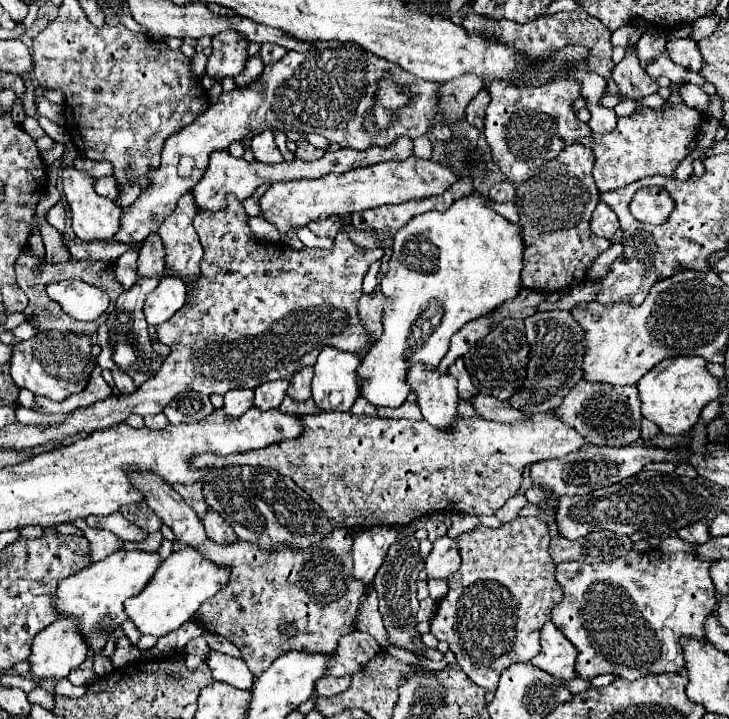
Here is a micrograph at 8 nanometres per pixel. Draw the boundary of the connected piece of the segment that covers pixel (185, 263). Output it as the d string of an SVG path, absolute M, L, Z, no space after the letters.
M188 192L178 200L176 210L162 222L162 226L158 230L158 236L162 238L162 244L164 244L164 250L166 250L166 272L168 272L168 276L176 276L186 284L188 302L192 300L190 298L192 282L200 276L200 260L202 260L202 246L200 246L200 240L198 240L198 236L194 232L194 226L192 226L194 216L196 216L196 206L194 206L192 194Z

